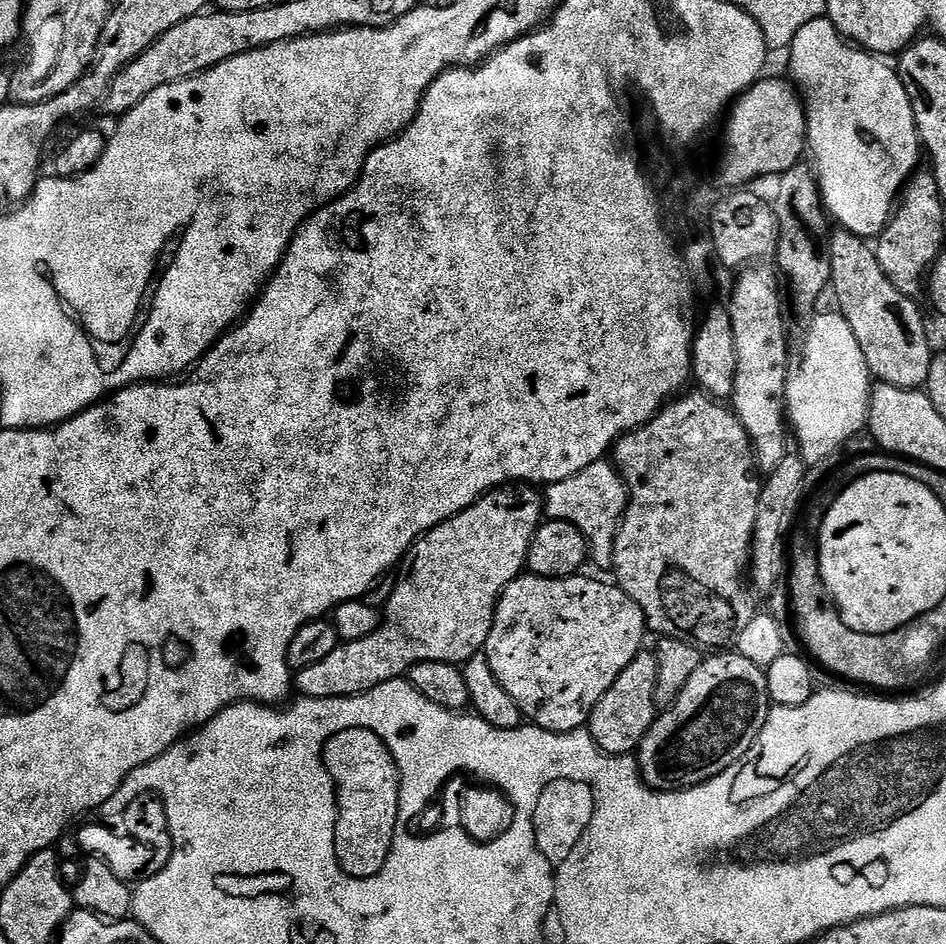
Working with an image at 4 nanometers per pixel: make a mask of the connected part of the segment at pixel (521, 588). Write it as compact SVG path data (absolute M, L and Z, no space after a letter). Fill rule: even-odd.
M531 574L517 576L514 582L510 582L510 586L506 586L506 590L500 596L492 629L484 643L482 654L490 662L490 670L494 674L494 678L498 678L502 690L506 690L506 694L510 694L510 698L514 698L514 702L518 702L521 713L527 719L529 716L532 719L529 721L535 727L545 728L547 732L574 732L583 729L592 717L594 706L598 706L602 694L606 694L606 690L610 690L610 686L614 686L618 674L622 674L622 670L626 670L626 666L630 666L630 662L634 662L636 655L645 647L646 625L638 602L631 600L615 583L603 584L600 580L591 580L590 577L584 575L577 574L563 578L533 576Z

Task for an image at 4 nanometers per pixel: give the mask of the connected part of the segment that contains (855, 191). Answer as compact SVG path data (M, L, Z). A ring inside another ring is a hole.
M827 18L806 22L806 26L802 26L802 30L798 30L792 39L788 54L788 64L792 67L791 79L802 93L808 113L810 160L814 165L816 180L820 183L825 213L835 223L837 220L840 223L837 225L851 236L875 238L892 219L898 197L903 193L909 177L917 171L919 164L916 163L920 156L922 160L914 110L910 106L906 86L902 86L900 81L900 73L893 65L892 68L888 65L891 63L887 59L846 42Z

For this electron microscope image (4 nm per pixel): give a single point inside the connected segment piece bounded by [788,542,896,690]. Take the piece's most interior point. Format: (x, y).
(867, 659)

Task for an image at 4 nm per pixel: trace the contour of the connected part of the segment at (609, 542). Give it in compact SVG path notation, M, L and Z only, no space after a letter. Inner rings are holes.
M602 459L586 466L586 470L574 474L574 478L566 478L557 484L547 485L543 501L544 516L548 520L570 522L583 534L585 542L588 543L591 563L594 562L606 570L612 568L614 542L620 533L624 511L628 509L628 487L624 485L615 463Z

